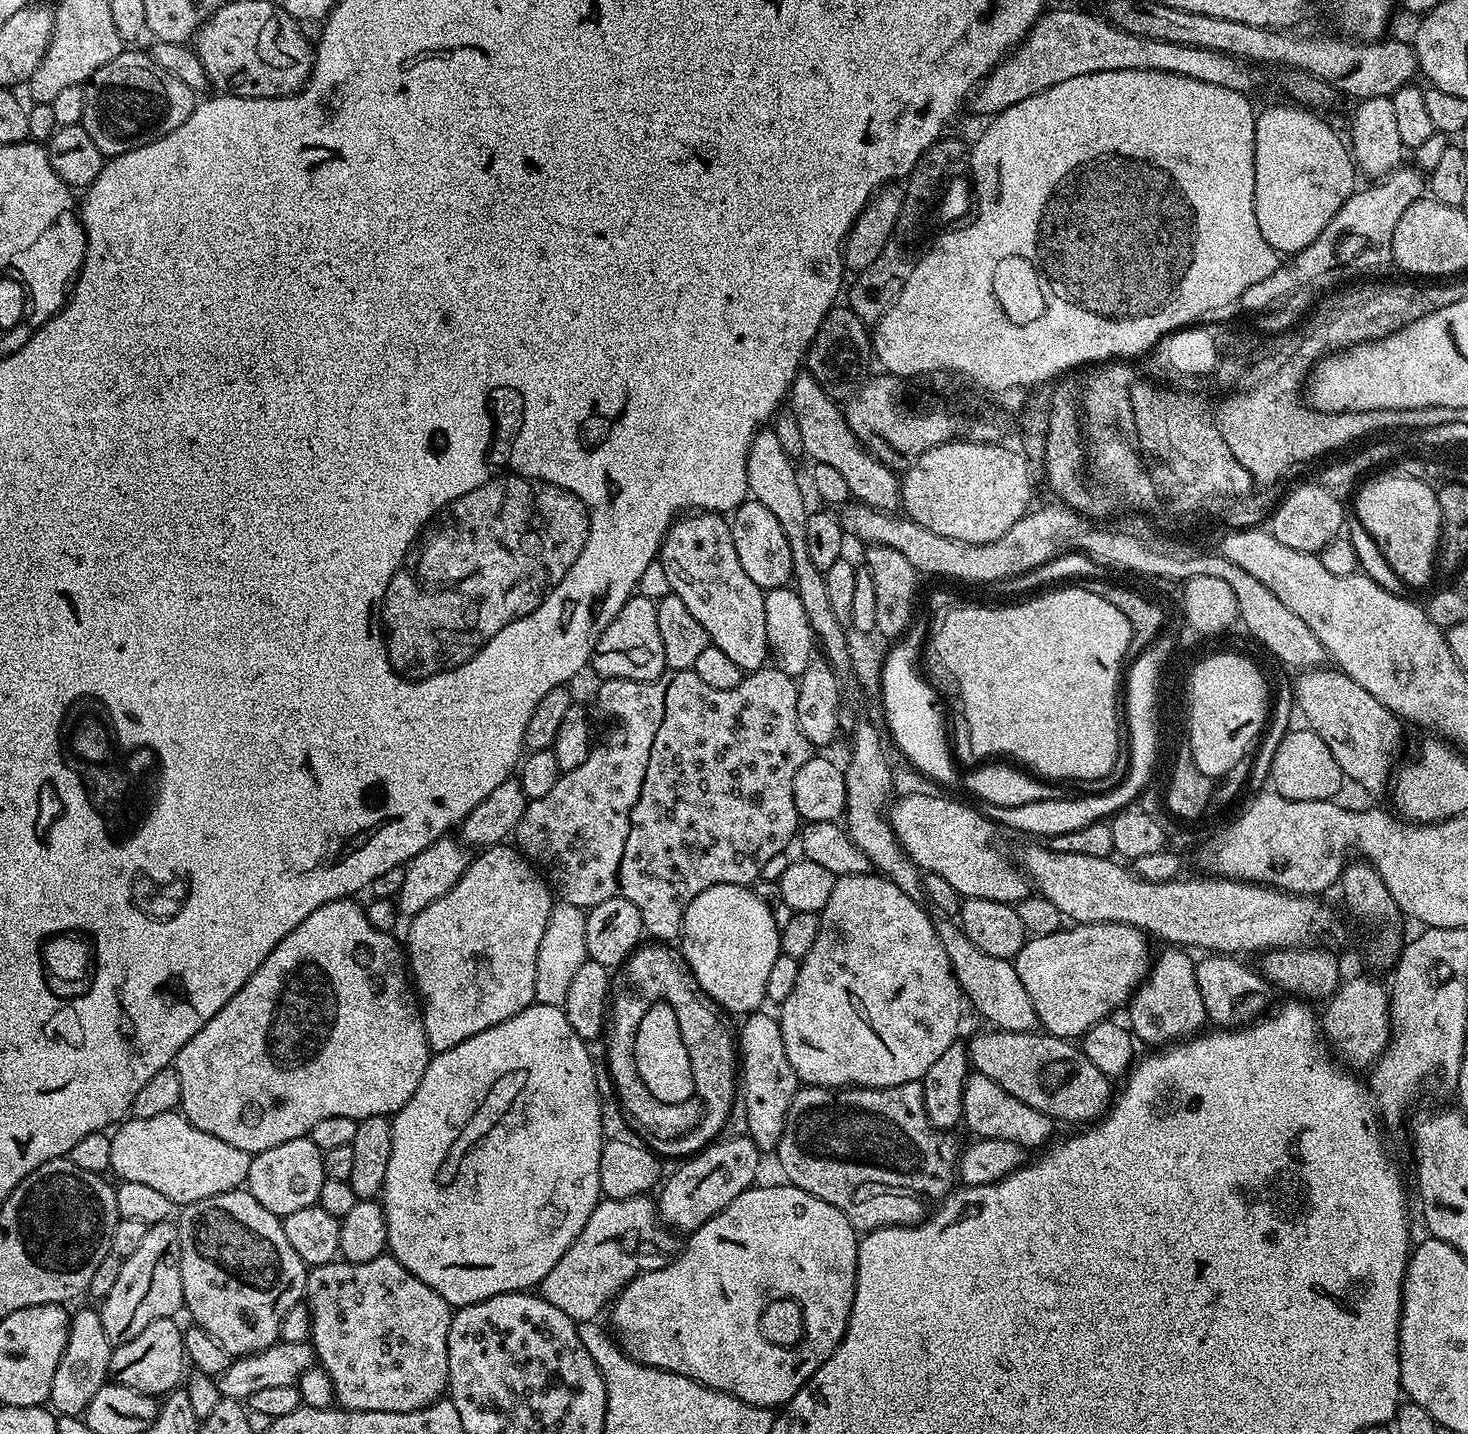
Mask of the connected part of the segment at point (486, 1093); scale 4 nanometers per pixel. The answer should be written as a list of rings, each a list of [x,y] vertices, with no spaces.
[[[533,1002],[514,1018],[466,1042],[458,1042],[445,1052],[437,1052],[429,1059],[426,1074],[418,1082],[418,1090],[391,1117],[392,1137],[390,1138],[390,1162],[386,1165],[386,1182],[382,1193],[382,1203],[386,1214],[386,1232],[388,1234],[387,1251],[395,1260],[402,1262],[414,1278],[422,1278],[453,1309],[465,1308],[483,1300],[489,1300],[503,1292],[522,1292],[535,1289],[554,1270],[558,1258],[570,1250],[574,1238],[582,1234],[586,1218],[595,1210],[602,1199],[600,1190],[600,1159],[604,1149],[602,1118],[600,1117],[600,1099],[598,1082],[594,1082],[594,1066],[589,1045],[578,1034],[566,1018],[563,1007],[555,1008]]]

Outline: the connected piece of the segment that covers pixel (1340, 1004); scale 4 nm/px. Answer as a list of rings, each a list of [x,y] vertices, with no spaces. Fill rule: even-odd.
[[[1352,976],[1349,980],[1347,977],[1323,1005],[1325,1008],[1324,1012],[1322,1008],[1322,1035],[1345,1065],[1361,1070],[1360,1068],[1367,1069],[1375,1065],[1379,1060],[1392,1034],[1389,1005],[1389,989],[1385,985],[1383,988],[1378,981],[1371,980],[1368,976]]]

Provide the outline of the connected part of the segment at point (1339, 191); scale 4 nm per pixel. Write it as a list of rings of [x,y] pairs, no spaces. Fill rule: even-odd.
[[[1291,106],[1292,108],[1268,108],[1261,111],[1256,117],[1256,169],[1254,170],[1254,198],[1256,199],[1256,217],[1258,218],[1258,230],[1262,230],[1262,238],[1270,242],[1270,246],[1277,254],[1295,254],[1310,246],[1312,242],[1326,230],[1326,226],[1338,214],[1340,207],[1351,198],[1353,192],[1357,191],[1356,176],[1358,169],[1356,161],[1352,159],[1349,145],[1340,141],[1340,136],[1324,120],[1319,120],[1315,111],[1304,106]]]

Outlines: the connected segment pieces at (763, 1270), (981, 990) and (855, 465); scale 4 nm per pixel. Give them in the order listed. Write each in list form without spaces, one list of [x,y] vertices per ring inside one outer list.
[[[779,1182],[769,1188],[751,1186],[738,1194],[728,1206],[716,1216],[710,1218],[687,1238],[688,1245],[677,1260],[669,1262],[665,1268],[656,1268],[653,1272],[641,1271],[621,1290],[611,1305],[612,1328],[618,1347],[631,1360],[639,1364],[648,1364],[652,1368],[661,1368],[674,1374],[682,1374],[691,1380],[697,1380],[708,1388],[730,1394],[747,1404],[769,1410],[779,1409],[798,1394],[798,1390],[818,1371],[834,1354],[834,1350],[842,1342],[850,1322],[850,1310],[854,1306],[856,1293],[856,1259],[858,1258],[858,1232],[852,1224],[830,1202],[822,1202],[822,1198],[814,1198],[793,1184]]]
[[[940,918],[935,921],[936,933],[950,958],[952,972],[960,983],[963,999],[976,1007],[976,1012],[984,1020],[989,1020],[993,1029],[1001,1032],[1034,1032],[1038,1021],[1034,1002],[1030,1002],[1030,994],[1026,994],[1026,986],[1022,986],[1022,978],[1018,978],[1018,970],[1012,960],[994,958],[994,954],[986,954],[986,950],[978,950],[970,938],[960,929],[959,923],[952,918]]]
[[[801,374],[792,383],[790,409],[798,420],[804,456],[810,458],[809,461],[838,470],[838,474],[846,478],[846,486],[850,486],[853,501],[876,508],[880,512],[895,513],[901,507],[901,477],[878,458],[874,458],[860,443],[860,439],[850,430],[841,405],[830,394],[826,394],[826,390],[822,390],[820,383],[811,374]]]

